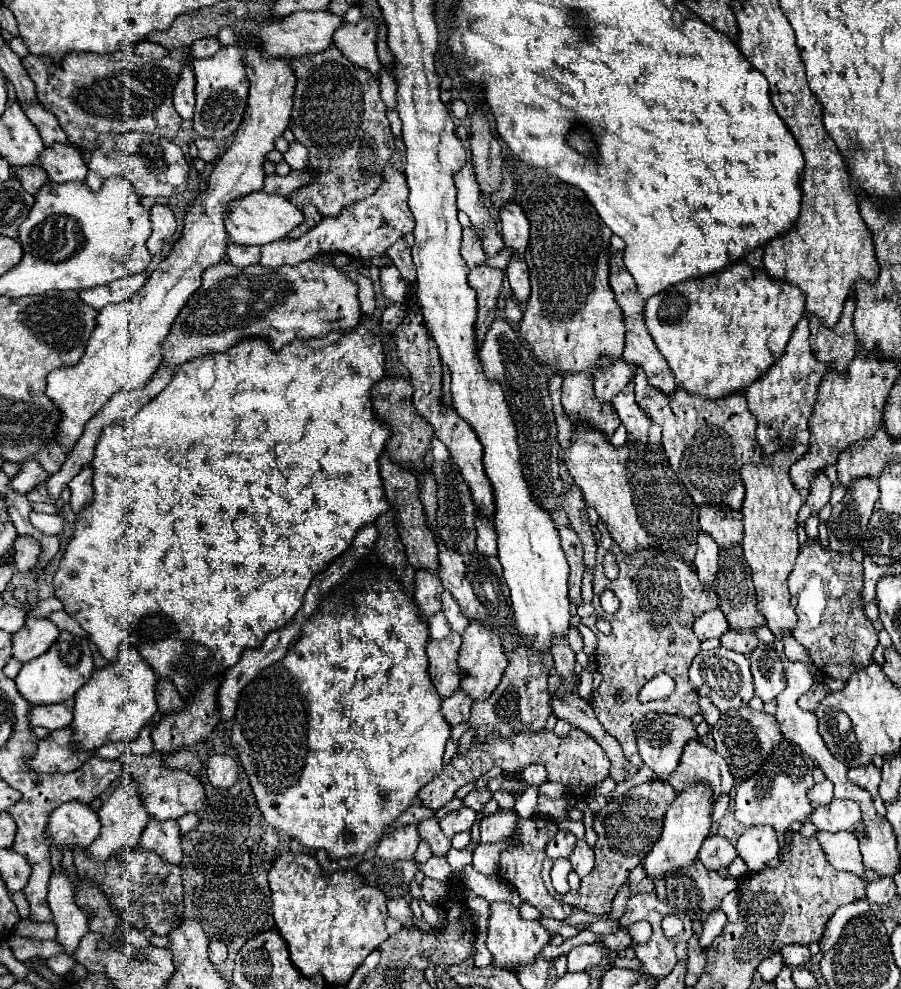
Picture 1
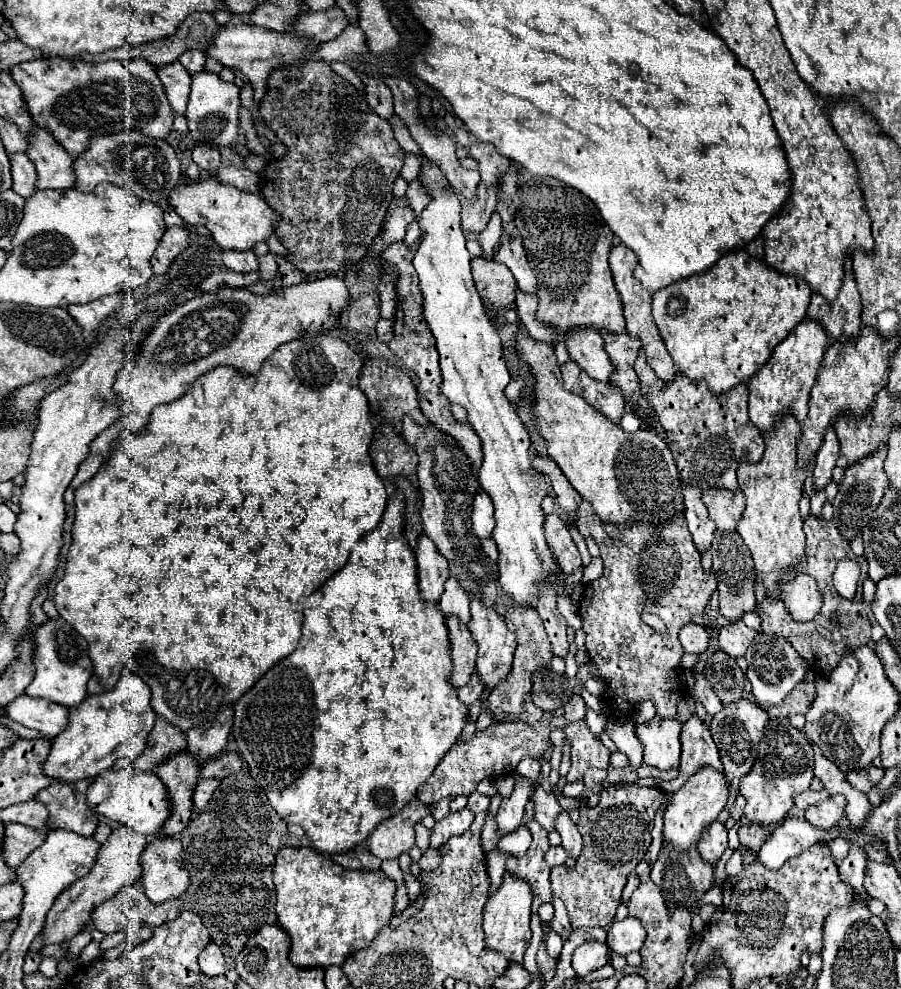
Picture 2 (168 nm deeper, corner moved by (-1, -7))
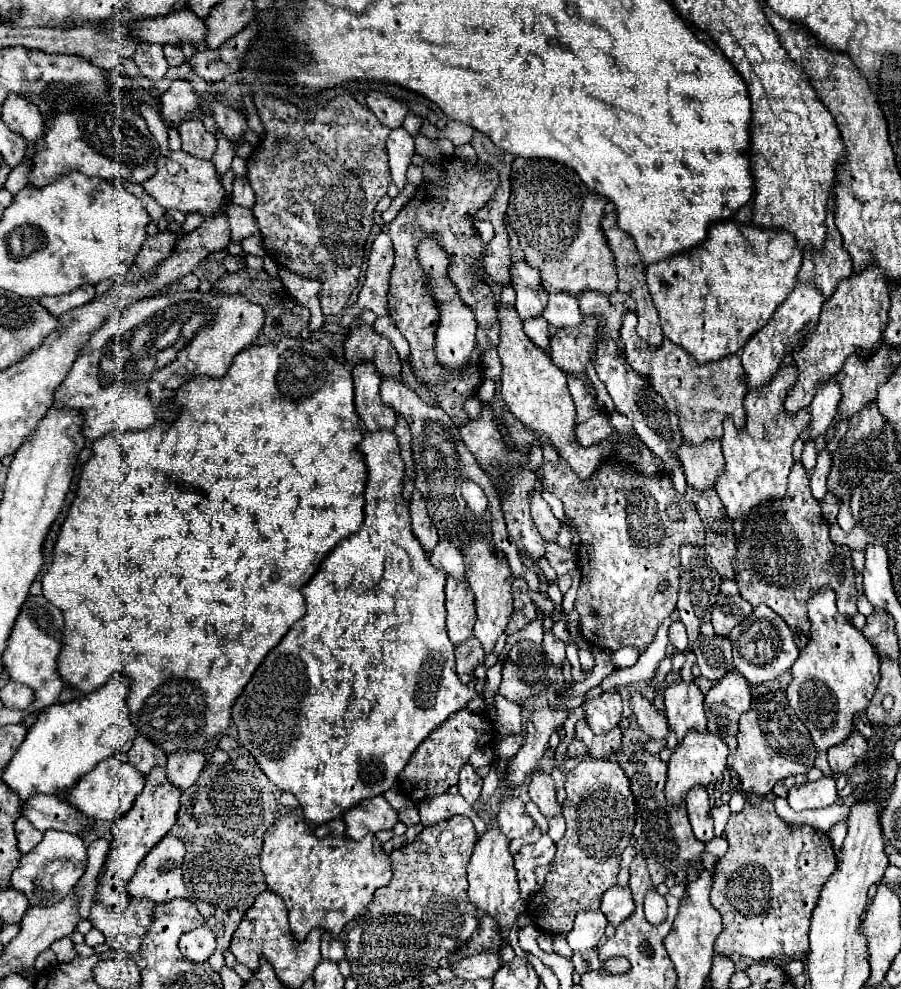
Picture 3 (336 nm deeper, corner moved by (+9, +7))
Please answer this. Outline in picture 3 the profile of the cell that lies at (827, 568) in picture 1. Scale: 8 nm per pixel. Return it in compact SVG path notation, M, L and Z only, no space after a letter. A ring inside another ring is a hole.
M802 464L792 466L788 478L786 496L780 500L770 500L754 508L748 516L748 524L742 530L742 542L736 554L736 584L744 600L752 606L770 606L792 630L810 636L810 624L806 620L808 600L824 586L832 584L838 600L838 610L848 616L848 620L858 614L856 602L858 592L855 584L851 553L847 546L838 546L830 540L830 526L822 518L820 502L812 496L808 476ZM838 552L846 556L846 578L840 582L832 570L830 556Z

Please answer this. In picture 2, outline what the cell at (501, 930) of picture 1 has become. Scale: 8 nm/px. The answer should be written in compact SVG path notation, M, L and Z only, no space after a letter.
M504 872L502 884L496 892L488 894L488 900L484 904L484 918L482 926L486 932L486 942L492 946L492 950L498 950L506 956L508 962L522 964L522 956L530 944L532 930L530 930L530 904L532 904L532 892L530 886L522 878L516 878L510 872Z

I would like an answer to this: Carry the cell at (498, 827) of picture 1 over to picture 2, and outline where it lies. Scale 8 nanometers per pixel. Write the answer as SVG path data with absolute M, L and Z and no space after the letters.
M520 778L514 786L514 792L502 800L498 814L496 814L496 822L498 822L502 836L508 832L514 832L522 824L524 808L530 802L534 788L536 788L536 784L530 778Z

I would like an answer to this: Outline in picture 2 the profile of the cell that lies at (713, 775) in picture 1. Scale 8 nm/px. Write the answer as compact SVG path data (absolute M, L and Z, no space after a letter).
M692 714L684 724L680 732L680 742L682 742L682 760L680 760L680 776L670 782L662 782L660 790L662 792L676 792L680 784L684 784L698 768L702 766L714 766L716 770L722 772L722 762L718 756L718 748L712 740L712 734L708 726Z

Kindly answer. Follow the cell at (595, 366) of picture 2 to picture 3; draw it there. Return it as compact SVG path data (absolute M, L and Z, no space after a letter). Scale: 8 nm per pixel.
M566 292L560 294L550 294L548 304L542 312L542 316L548 320L550 326L554 328L576 328L580 326L584 314L578 308L578 298Z

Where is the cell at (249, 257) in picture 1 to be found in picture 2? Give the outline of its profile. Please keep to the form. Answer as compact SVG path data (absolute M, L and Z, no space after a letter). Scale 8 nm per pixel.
M226 250L222 254L222 260L234 272L249 273L258 270L258 256L252 250L246 252Z

